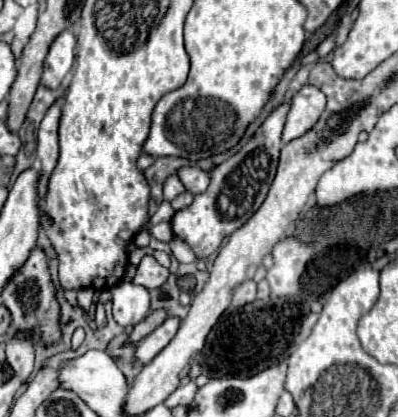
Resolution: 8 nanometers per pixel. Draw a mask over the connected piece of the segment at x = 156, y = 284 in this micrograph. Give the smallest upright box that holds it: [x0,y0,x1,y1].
[131,256,169,290]

